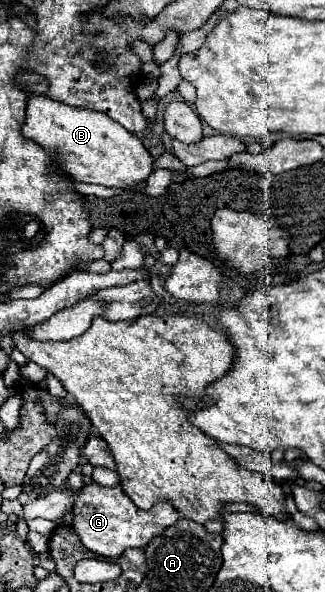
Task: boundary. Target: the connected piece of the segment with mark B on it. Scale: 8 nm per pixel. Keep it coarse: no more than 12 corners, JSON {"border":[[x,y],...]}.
{"border":[[28,97],[22,135],[72,179],[134,187],[154,171],[106,113]]}

